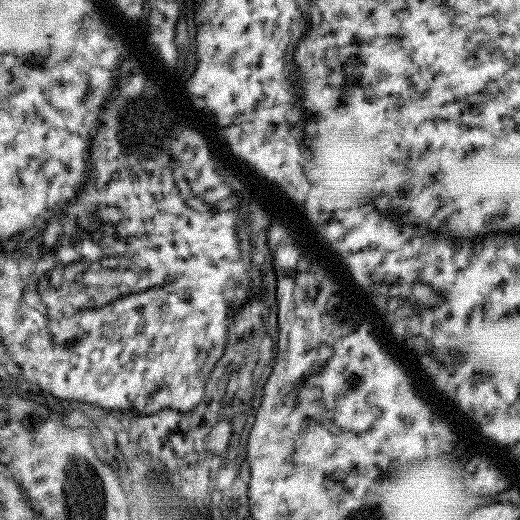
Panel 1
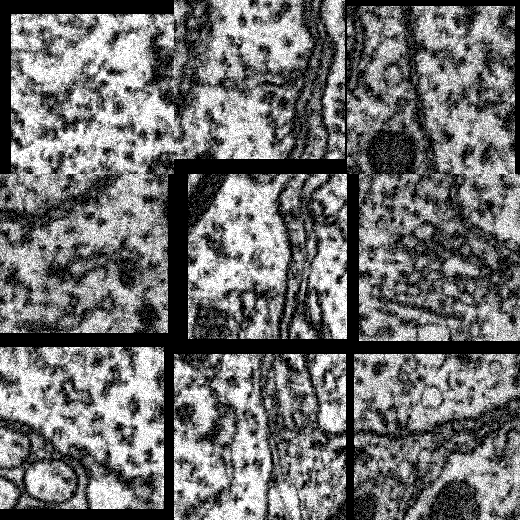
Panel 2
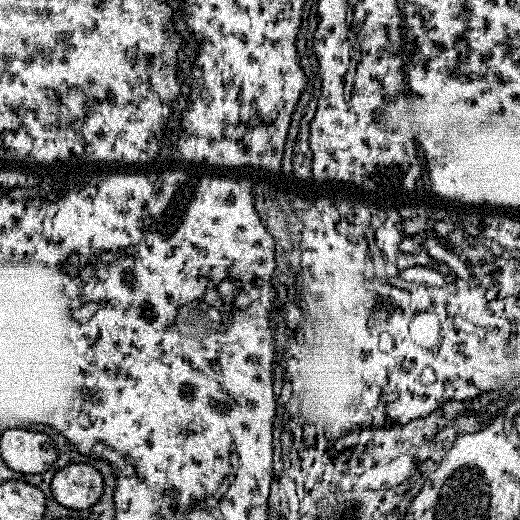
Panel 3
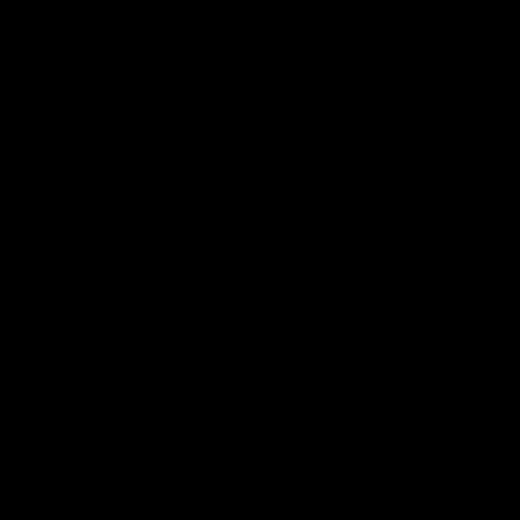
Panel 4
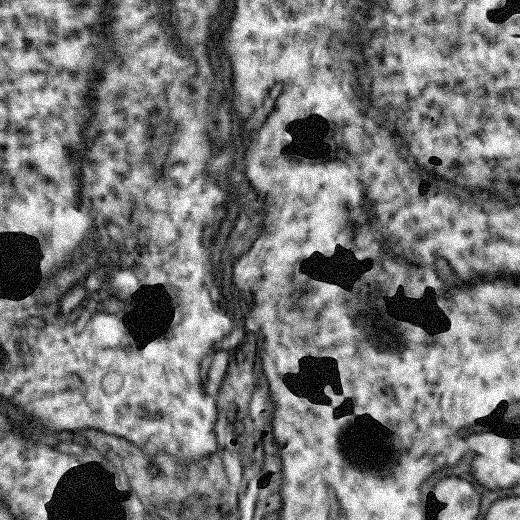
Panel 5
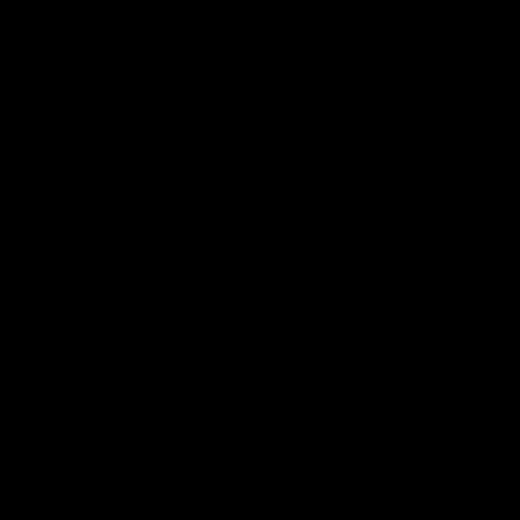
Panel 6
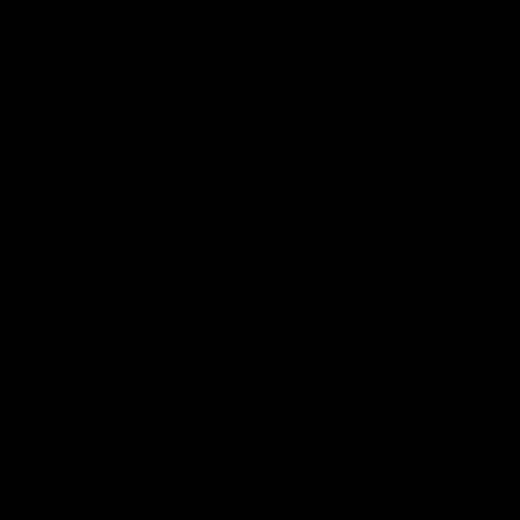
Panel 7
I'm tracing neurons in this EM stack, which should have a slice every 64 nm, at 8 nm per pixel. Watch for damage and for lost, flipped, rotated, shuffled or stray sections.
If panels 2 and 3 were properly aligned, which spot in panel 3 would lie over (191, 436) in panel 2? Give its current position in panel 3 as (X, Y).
(198, 415)

